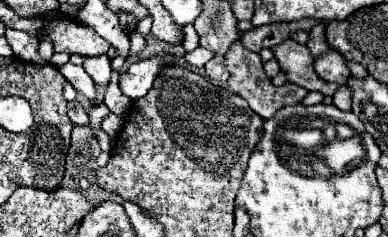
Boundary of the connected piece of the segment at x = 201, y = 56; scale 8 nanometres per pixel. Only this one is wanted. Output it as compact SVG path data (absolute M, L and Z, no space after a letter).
M201 46L197 47L195 50L185 54L186 61L192 66L203 67L209 59L213 58L213 53Z

